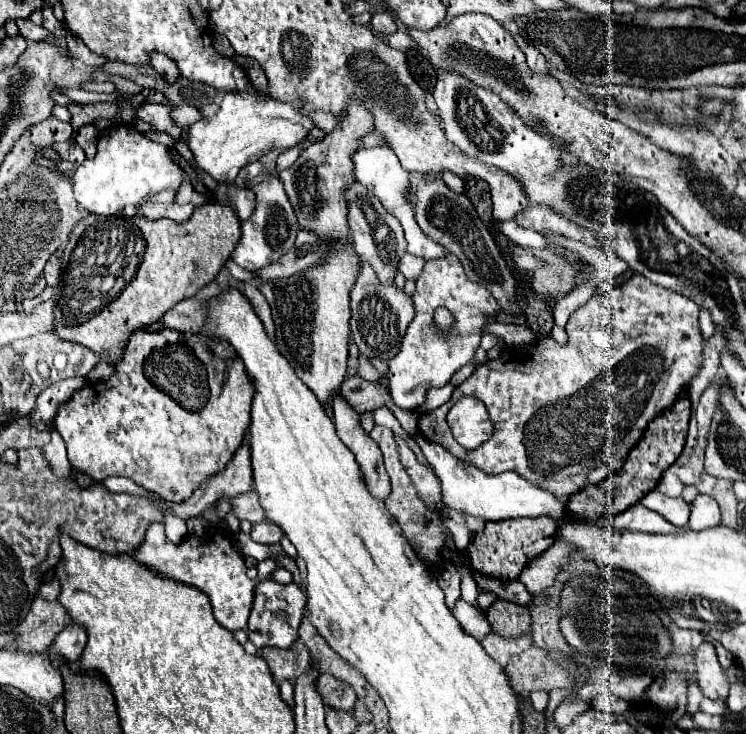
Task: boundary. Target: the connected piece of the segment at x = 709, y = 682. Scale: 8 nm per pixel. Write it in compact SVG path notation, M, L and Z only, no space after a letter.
M701 643L697 647L695 665L697 665L697 673L699 673L699 685L705 693L705 697L709 697L713 701L717 701L717 699L727 701L725 681L729 681L729 679L727 679L725 671L721 669L715 647L711 643Z

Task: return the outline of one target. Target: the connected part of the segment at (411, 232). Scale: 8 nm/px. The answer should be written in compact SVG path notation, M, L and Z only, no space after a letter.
M373 147L373 149L359 149L357 153L353 153L353 163L355 163L355 177L361 185L367 187L367 191L371 191L381 203L383 207L395 215L405 231L405 238L407 240L407 251L423 257L425 261L429 259L437 259L446 255L445 249L427 239L425 233L421 233L417 221L415 221L415 215L413 215L413 203L409 199L409 191L411 191L411 181L409 181L409 171L405 171L397 159L397 155L389 149L389 147Z

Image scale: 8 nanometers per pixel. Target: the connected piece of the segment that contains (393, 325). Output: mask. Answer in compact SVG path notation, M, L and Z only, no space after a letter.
M363 263L361 273L357 277L357 283L351 291L351 335L357 343L359 351L367 355L369 359L381 359L389 361L399 353L401 339L407 331L409 321L415 315L413 299L405 295L405 291L399 291L395 285L381 285L373 267Z

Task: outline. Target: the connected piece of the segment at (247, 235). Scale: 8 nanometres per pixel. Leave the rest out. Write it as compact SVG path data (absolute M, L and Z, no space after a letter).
M279 177L257 183L251 187L251 191L255 193L255 211L247 221L241 223L241 239L231 253L231 259L247 271L257 271L265 265L271 265L273 261L277 261L277 257L281 257L281 253L287 253L293 247L299 223Z

